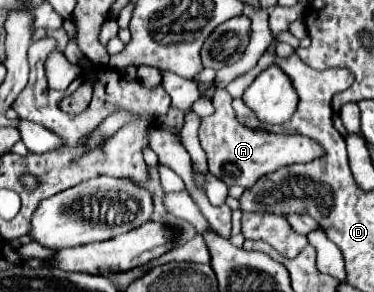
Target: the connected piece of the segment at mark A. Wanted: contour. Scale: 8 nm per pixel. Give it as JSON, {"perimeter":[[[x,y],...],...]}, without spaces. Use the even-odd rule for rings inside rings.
{"perimeter":[[[218,89],[212,99],[216,111],[210,117],[202,117],[198,132],[200,144],[208,155],[208,171],[222,179],[228,187],[252,187],[266,173],[272,173],[292,163],[308,163],[318,157],[318,145],[314,139],[304,135],[282,135],[250,129],[236,119],[236,113],[230,103],[230,93],[226,89]]]}

